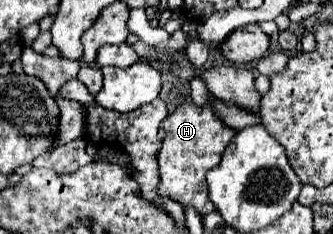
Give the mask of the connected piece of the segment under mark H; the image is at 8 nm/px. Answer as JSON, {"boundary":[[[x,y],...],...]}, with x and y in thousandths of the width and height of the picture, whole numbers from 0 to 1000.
{"boundary":[[[574,423],[550,432],[538,457],[526,457],[520,483],[508,483],[483,526],[495,585],[483,603],[483,637],[471,654],[477,697],[477,833],[495,833],[520,859],[532,859],[550,885],[580,885],[604,927],[616,927],[640,885],[622,842],[622,731],[640,722],[688,620],[688,594],[700,594],[706,560],[688,543],[670,543],[670,526],[652,517],[640,466],[628,449],[586,457]]]}

